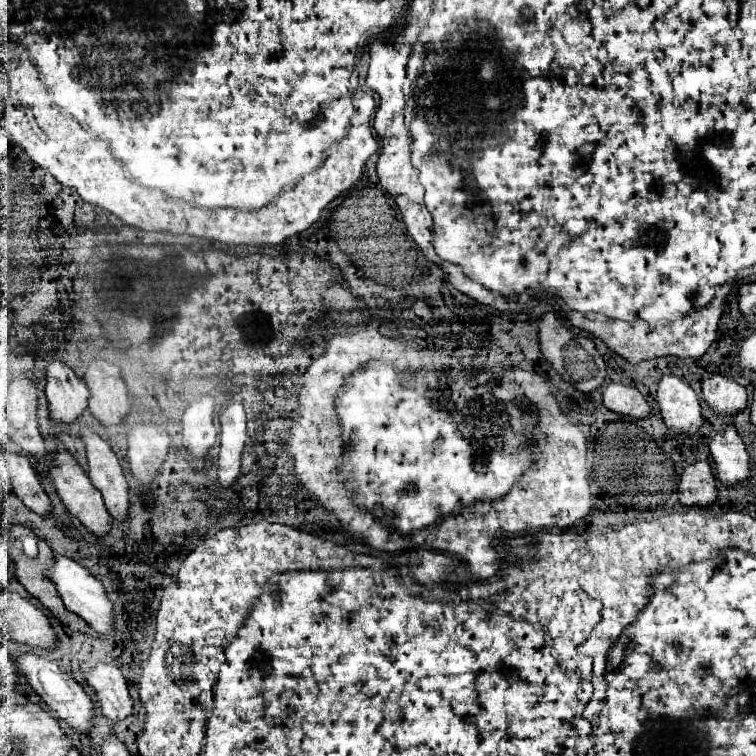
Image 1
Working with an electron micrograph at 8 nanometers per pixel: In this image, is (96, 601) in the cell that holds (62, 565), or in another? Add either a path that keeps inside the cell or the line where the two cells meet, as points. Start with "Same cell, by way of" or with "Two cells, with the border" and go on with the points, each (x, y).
Same cell, by way of (94, 601)

